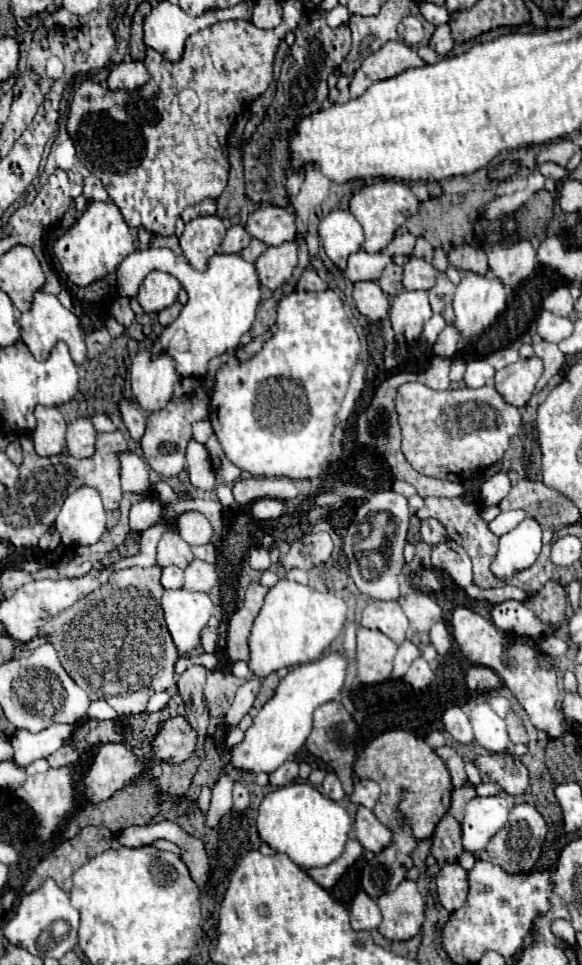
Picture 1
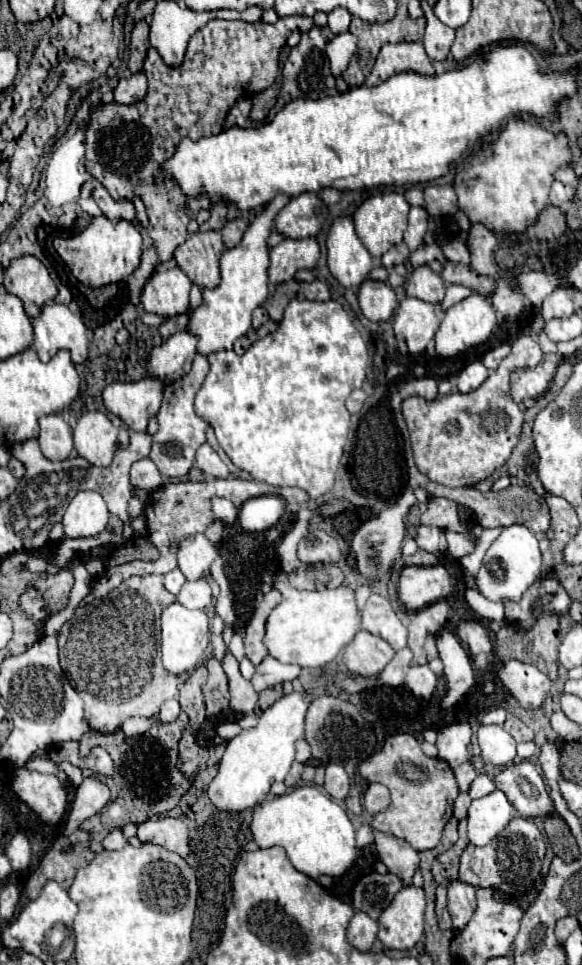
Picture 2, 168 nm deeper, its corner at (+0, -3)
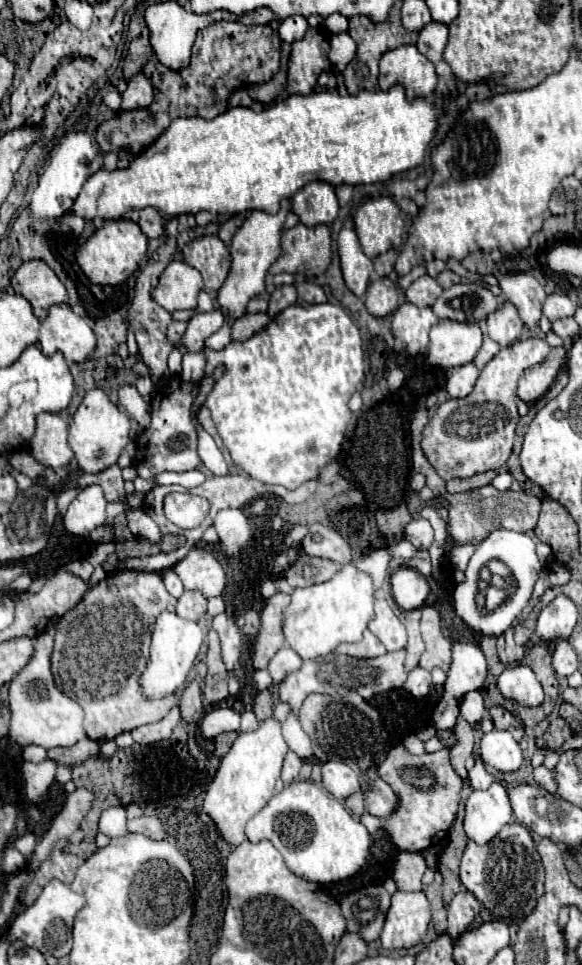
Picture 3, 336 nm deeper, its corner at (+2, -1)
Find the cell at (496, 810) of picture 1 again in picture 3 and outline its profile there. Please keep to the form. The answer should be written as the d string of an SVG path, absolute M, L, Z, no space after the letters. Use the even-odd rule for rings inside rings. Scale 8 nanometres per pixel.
M493 782L487 790L473 790L465 804L465 834L477 844L487 844L513 816L507 790Z

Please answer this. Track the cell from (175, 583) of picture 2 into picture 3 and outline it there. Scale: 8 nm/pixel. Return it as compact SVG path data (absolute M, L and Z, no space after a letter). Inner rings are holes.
M169 568L169 570L163 572L163 582L167 586L167 592L171 596L175 596L175 598L179 598L183 594L183 590L185 590L183 584L181 584L181 580L179 580L179 576L175 576L175 570L173 568Z

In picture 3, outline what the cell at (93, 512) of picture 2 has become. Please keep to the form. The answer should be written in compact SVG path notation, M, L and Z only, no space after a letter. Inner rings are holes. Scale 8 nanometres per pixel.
M87 486L79 490L75 500L69 504L67 514L63 516L65 528L75 536L89 536L95 528L105 522L107 500L99 486Z

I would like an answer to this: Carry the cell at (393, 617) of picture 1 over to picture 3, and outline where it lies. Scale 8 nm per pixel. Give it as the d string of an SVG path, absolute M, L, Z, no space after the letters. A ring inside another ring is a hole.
M385 600L375 602L375 618L371 620L369 630L385 644L389 652L401 650L407 644L407 632L403 622L395 616Z

